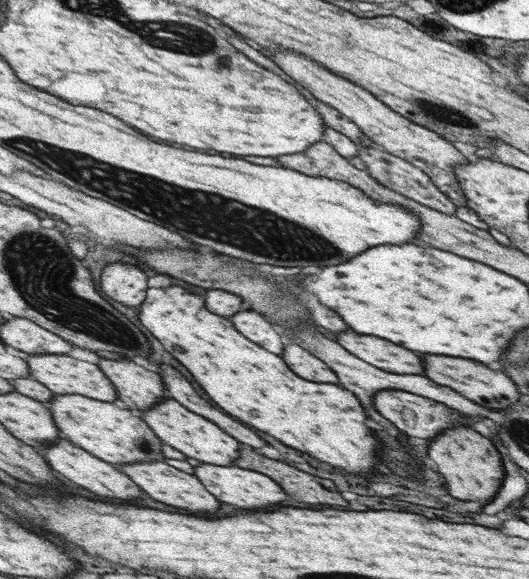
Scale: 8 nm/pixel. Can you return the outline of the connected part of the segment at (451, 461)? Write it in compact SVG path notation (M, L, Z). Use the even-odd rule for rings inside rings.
M454 427L444 431L436 439L432 439L428 453L432 461L436 461L442 477L446 479L452 497L474 502L478 499L489 500L486 504L496 499L507 473L503 466L503 459L493 441L470 427Z

